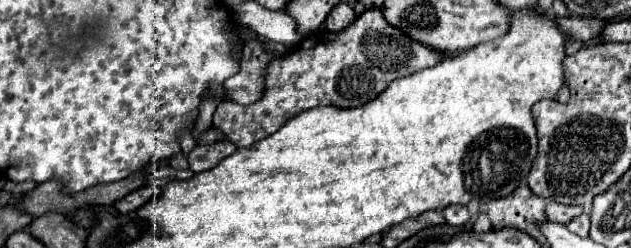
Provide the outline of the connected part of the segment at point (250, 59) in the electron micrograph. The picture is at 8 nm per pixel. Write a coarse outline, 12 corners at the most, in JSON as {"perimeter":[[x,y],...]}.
{"perimeter":[[251,40],[239,72],[223,82],[225,96],[253,104],[263,94],[263,68],[273,60]]}

